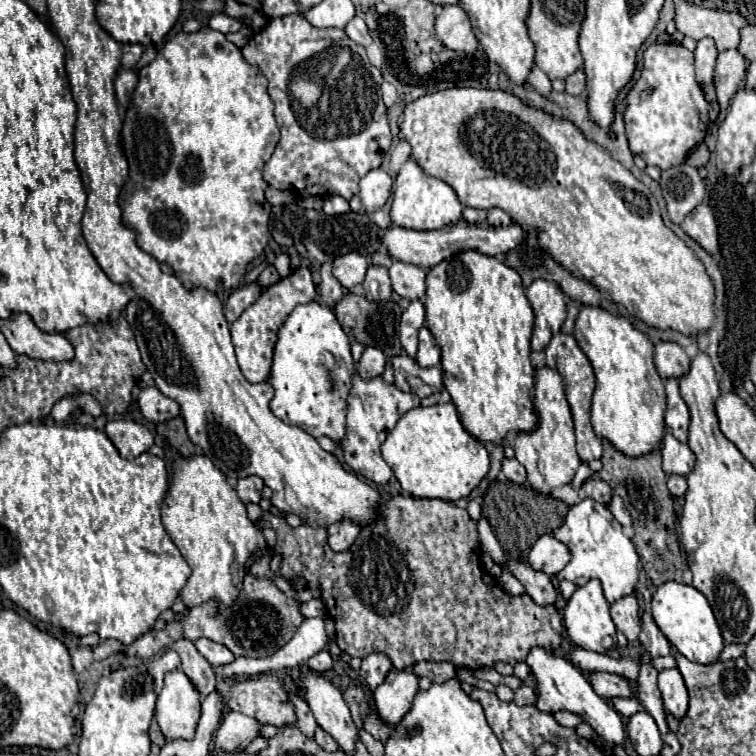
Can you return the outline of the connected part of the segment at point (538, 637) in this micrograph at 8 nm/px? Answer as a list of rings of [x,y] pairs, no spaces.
[[[394,497],[390,499],[384,507],[382,507],[382,517],[374,523],[374,525],[366,525],[362,527],[356,543],[352,545],[350,551],[344,551],[344,553],[334,553],[328,545],[328,539],[326,539],[326,529],[324,527],[310,527],[310,525],[300,525],[300,527],[290,527],[282,517],[276,517],[272,515],[270,511],[266,511],[266,515],[262,515],[262,519],[256,521],[256,527],[272,527],[276,531],[276,547],[274,551],[282,555],[282,577],[284,579],[294,579],[294,577],[304,577],[308,581],[310,587],[320,587],[322,589],[322,601],[326,605],[326,611],[328,615],[334,619],[336,623],[336,641],[338,641],[338,647],[342,651],[346,651],[348,655],[352,657],[368,657],[370,653],[384,653],[388,655],[388,659],[392,661],[392,665],[396,669],[406,669],[410,667],[412,663],[416,661],[448,661],[452,663],[454,667],[458,669],[470,669],[470,671],[476,671],[476,669],[482,669],[482,667],[494,667],[494,663],[498,661],[504,661],[504,663],[510,663],[510,665],[516,665],[518,661],[524,661],[526,655],[530,653],[530,649],[534,647],[542,647],[546,651],[556,651],[562,643],[562,631],[564,631],[564,625],[562,625],[562,619],[560,619],[560,613],[556,613],[556,607],[554,605],[536,605],[528,595],[518,595],[518,597],[512,597],[512,595],[504,595],[504,589],[492,579],[492,611],[488,607],[488,599],[490,599],[490,575],[480,567],[480,541],[478,541],[478,531],[476,531],[476,521],[470,519],[468,511],[466,509],[460,509],[456,505],[452,505],[450,501],[442,501],[442,499],[414,499],[414,497]]]

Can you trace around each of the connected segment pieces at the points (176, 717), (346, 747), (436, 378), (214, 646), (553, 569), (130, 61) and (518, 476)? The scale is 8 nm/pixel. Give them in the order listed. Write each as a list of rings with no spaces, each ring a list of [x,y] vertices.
[[[182,669],[164,677],[164,687],[156,701],[156,719],[166,739],[192,739],[200,719],[200,693]]]
[[[314,673],[302,675],[298,679],[298,685],[306,691],[304,697],[318,725],[336,739],[344,753],[354,755],[356,743],[360,741],[360,731],[350,717],[350,709],[344,703],[342,693],[330,681]]]
[[[396,355],[390,359],[394,365],[394,385],[398,389],[416,393],[418,397],[428,397],[442,391],[442,369],[426,367],[422,369],[412,357]]]
[[[196,639],[194,645],[196,645],[198,653],[200,653],[210,665],[214,665],[214,667],[218,667],[218,665],[228,665],[228,663],[234,661],[232,651],[230,651],[228,647],[224,647],[224,645],[220,645],[220,643],[214,643],[214,641],[210,641],[210,639]]]
[[[544,535],[530,549],[528,563],[534,569],[540,569],[548,575],[558,575],[568,565],[570,559],[572,559],[572,553],[562,541],[558,541],[554,535]]]
[[[122,45],[122,67],[124,69],[136,69],[136,63],[140,61],[144,53],[144,45]]]
[[[504,457],[504,461],[502,461],[502,473],[510,481],[514,481],[514,483],[524,483],[526,481],[526,469],[518,463],[516,457],[512,457],[512,459],[506,459]]]

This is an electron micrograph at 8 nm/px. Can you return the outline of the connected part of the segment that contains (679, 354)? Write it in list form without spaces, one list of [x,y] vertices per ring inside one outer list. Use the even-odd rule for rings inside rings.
[[[670,341],[656,345],[654,363],[656,363],[658,375],[662,377],[662,381],[680,379],[690,369],[690,359],[684,353],[684,349],[680,345],[676,345],[676,343],[670,343]]]

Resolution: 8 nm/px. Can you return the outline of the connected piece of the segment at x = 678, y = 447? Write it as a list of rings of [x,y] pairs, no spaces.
[[[666,433],[662,439],[662,467],[668,475],[688,475],[694,465],[694,453],[686,443],[680,443],[674,435]]]

